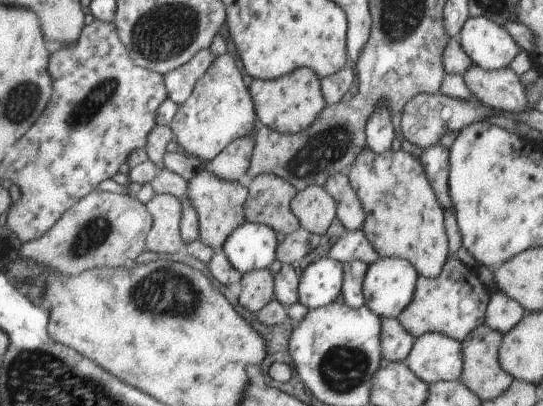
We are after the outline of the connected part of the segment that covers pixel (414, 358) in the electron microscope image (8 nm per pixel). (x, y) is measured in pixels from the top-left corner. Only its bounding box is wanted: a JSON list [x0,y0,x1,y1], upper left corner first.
[403,332,462,385]

